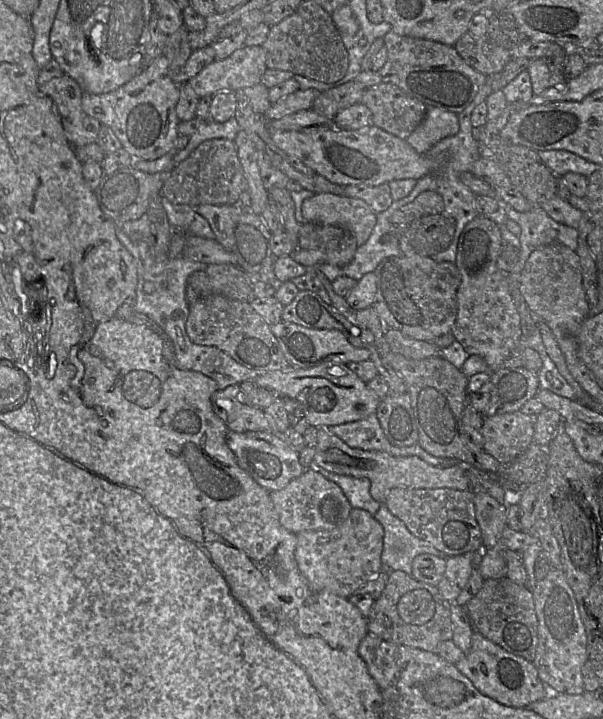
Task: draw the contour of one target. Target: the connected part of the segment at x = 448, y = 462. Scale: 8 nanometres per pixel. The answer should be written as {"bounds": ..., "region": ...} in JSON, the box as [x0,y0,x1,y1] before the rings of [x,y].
{"bounds":[326,413,458,466],"region":[[[376,413],[354,422],[326,427],[327,431],[345,442],[351,448],[367,451],[382,451],[393,456],[417,456],[434,466],[451,466],[458,463],[456,459],[435,457],[418,444],[398,447],[386,438]]]}

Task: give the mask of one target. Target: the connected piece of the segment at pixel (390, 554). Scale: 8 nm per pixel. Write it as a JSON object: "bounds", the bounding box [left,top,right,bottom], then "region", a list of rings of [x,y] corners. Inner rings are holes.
{"bounds":[373,504,447,575],"region":[[[383,504],[373,516],[384,530],[381,553],[383,571],[403,571],[411,575],[413,559],[420,554],[447,558],[428,542],[414,536]]]}

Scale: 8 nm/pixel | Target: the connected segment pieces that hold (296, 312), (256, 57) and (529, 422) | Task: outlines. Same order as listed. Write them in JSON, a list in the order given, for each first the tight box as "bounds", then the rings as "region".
[{"bounds":[282,291,362,348],"region":[[[299,291],[294,300],[284,306],[282,322],[298,324],[312,329],[338,329],[344,332],[349,342],[362,348],[360,330],[353,327],[331,305],[325,304],[322,298],[311,291]]]},{"bounds":[190,46,266,97],"region":[[[246,46],[222,60],[214,60],[190,79],[199,97],[222,91],[236,91],[260,84],[266,71],[266,52],[262,46]]]},{"bounds":[483,411,534,465],"region":[[[521,411],[483,418],[483,450],[502,465],[516,459],[532,442],[534,417]]]}]

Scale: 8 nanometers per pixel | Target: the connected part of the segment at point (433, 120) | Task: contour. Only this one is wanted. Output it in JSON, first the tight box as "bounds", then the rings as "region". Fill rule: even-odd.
{"bounds":[406,107,459,154],"region":[[[429,107],[424,120],[406,138],[408,144],[419,154],[425,154],[440,140],[459,131],[458,116],[454,112]]]}

